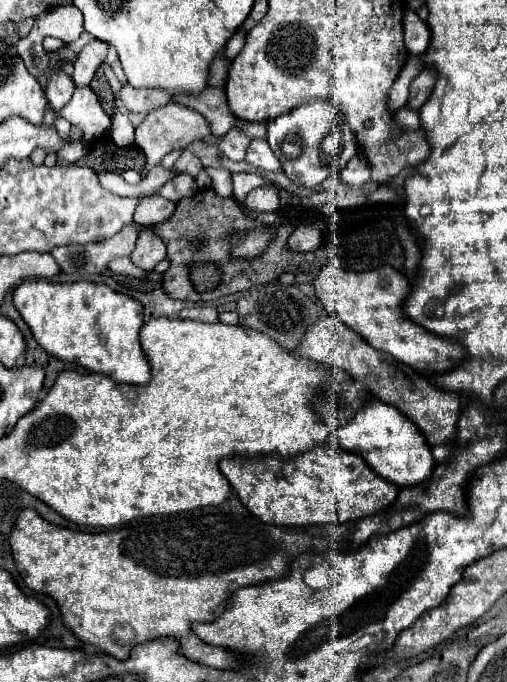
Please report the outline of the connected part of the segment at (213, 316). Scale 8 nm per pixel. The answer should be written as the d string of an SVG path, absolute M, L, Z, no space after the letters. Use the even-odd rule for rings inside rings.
M191 307L191 309L183 309L179 313L181 319L197 319L197 321L205 321L205 323L215 323L219 321L219 311L215 307Z

